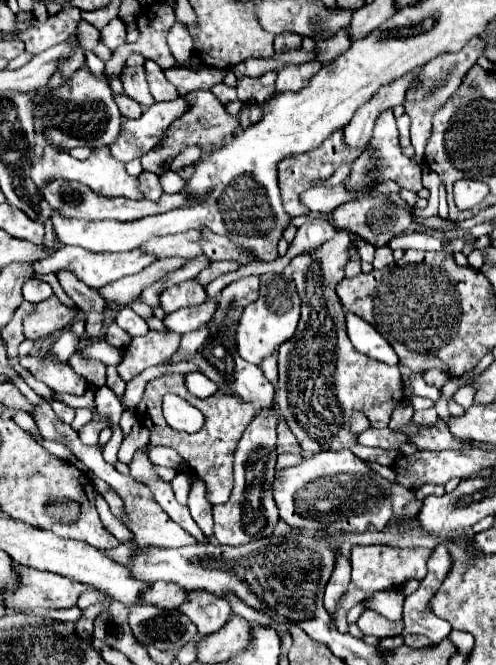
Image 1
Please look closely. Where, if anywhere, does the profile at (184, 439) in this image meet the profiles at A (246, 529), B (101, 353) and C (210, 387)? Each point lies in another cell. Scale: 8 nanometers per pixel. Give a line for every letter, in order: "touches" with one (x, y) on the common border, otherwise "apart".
A: touches (242, 435)
B: apart
C: touches (194, 395)

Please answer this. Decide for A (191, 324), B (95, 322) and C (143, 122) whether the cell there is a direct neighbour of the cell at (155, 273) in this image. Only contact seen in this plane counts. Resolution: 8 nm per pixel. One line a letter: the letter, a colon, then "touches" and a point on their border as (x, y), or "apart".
A: apart
B: touches (101, 296)
C: apart

